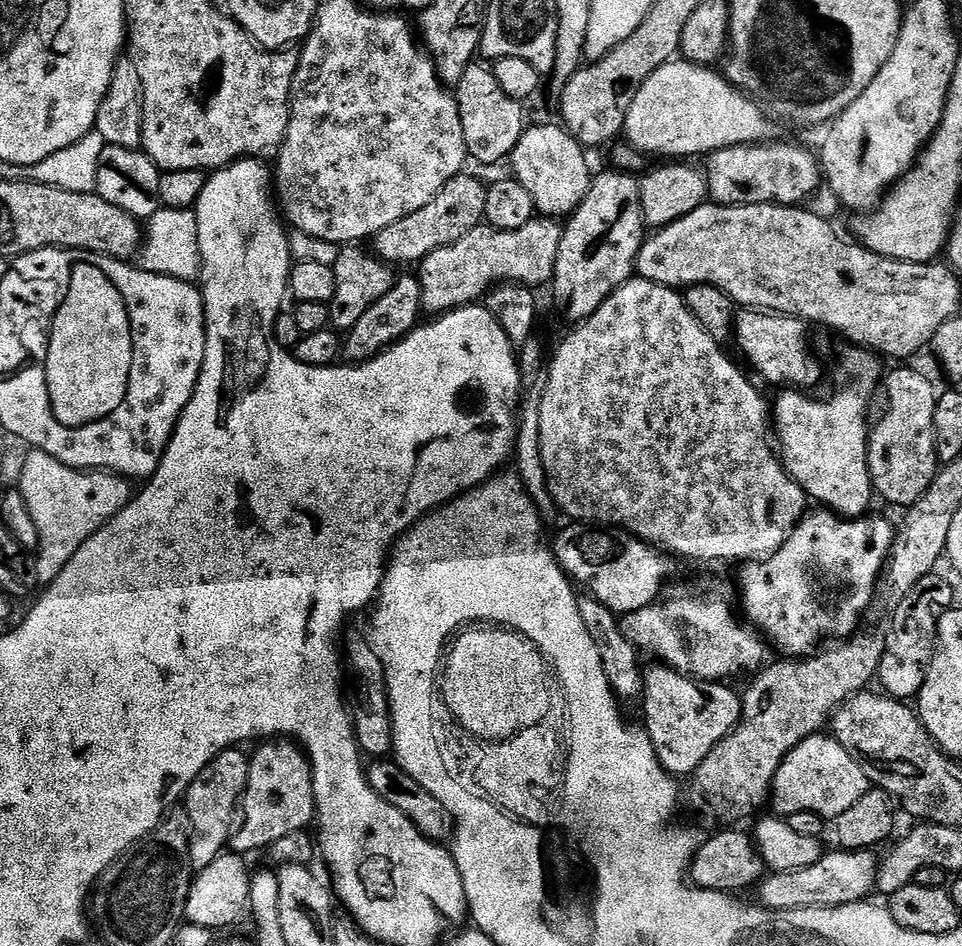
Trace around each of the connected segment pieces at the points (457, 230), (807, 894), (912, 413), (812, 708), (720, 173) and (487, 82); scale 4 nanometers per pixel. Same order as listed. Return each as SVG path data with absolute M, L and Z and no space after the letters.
M461 174L455 176L422 210L414 210L414 214L406 214L406 218L398 218L391 226L386 226L374 237L375 255L393 266L399 264L419 265L421 260L434 254L434 250L442 250L442 246L450 246L458 242L458 238L466 238L470 230L485 223L486 196L488 190L485 181L476 176Z
M870 848L861 852L847 850L825 851L824 857L814 866L789 872L772 872L765 875L758 885L759 903L774 912L785 912L795 908L837 908L843 904L859 904L867 901L868 896L878 884L881 857Z
M896 366L892 373L887 373L886 379L882 384L882 392L884 388L884 413L880 416L880 421L871 425L868 434L868 469L870 470L870 478L872 479L872 487L875 495L880 496L884 500L889 500L892 504L904 504L903 506L911 506L918 502L918 498L922 498L922 494L926 494L926 490L934 482L936 473L938 471L938 461L936 459L936 431L934 430L934 410L936 409L936 398L938 395L938 388L935 388L926 377L920 372L915 372L914 369L908 368L912 366Z
M856 634L847 642L840 642L837 648L825 647L815 654L803 658L780 658L777 664L769 663L763 670L755 673L752 685L743 689L740 701L740 722L734 731L706 756L691 777L692 796L696 799L696 808L708 820L717 820L720 826L736 826L739 820L747 816L755 817L760 807L767 805L772 791L772 779L782 766L786 754L794 750L806 738L817 735L820 728L857 692L863 692L868 684L877 679L884 653L884 640L876 636Z
M743 144L711 153L706 160L709 197L728 208L747 204L795 207L805 203L822 183L817 155L796 144L775 144Z
M480 63L469 64L466 74L462 74L462 78L454 85L454 95L462 118L462 134L469 157L473 161L476 159L480 164L496 164L499 160L507 161L512 155L514 146L518 146L518 142L522 138L526 127L525 105L521 101L510 98L510 94L506 94L506 90L502 90L502 86L498 86L498 78L493 74L491 67L487 63L484 63L485 65Z

